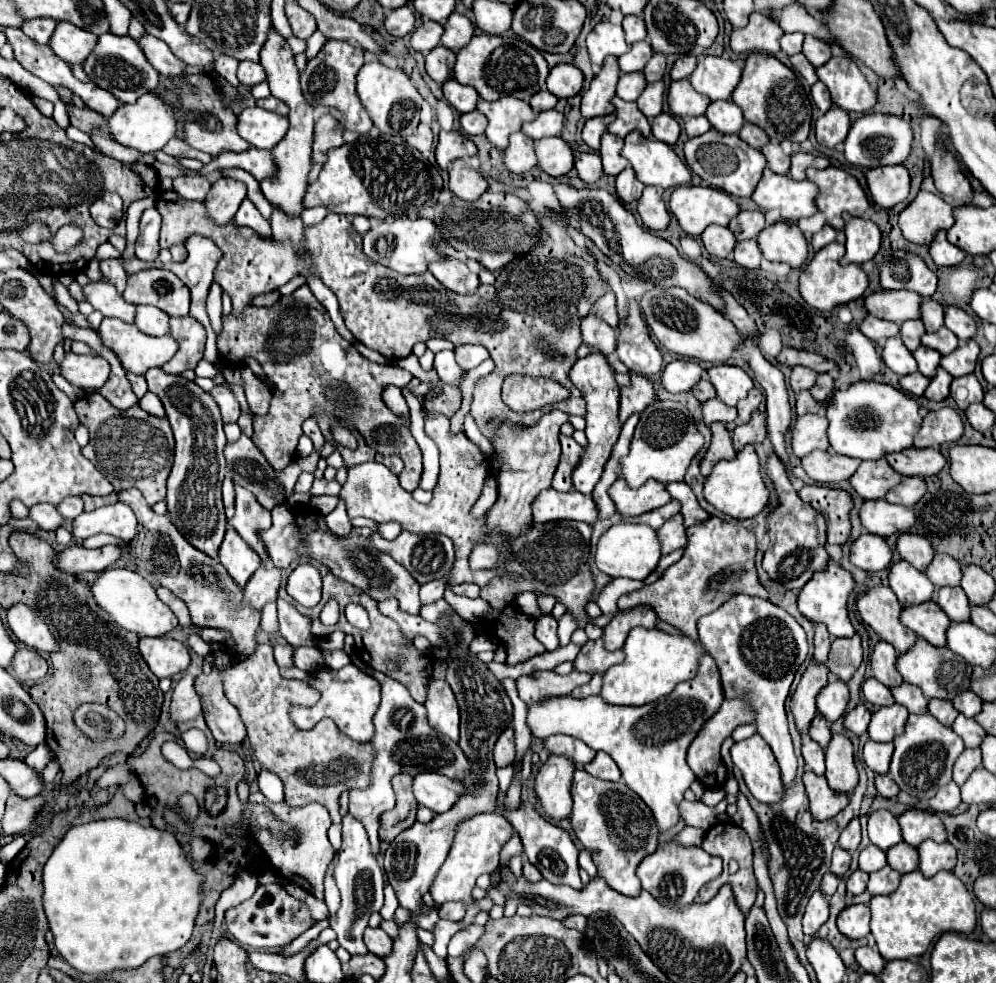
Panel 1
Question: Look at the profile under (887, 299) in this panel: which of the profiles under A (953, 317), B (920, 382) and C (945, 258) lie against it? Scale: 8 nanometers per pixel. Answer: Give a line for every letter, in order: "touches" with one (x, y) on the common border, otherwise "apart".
A: apart
B: apart
C: apart

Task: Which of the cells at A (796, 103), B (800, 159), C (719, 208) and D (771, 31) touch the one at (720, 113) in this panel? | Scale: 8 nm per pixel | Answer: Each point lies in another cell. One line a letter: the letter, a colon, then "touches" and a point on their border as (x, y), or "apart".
A: touches (739, 107)
B: apart
C: apart
D: apart

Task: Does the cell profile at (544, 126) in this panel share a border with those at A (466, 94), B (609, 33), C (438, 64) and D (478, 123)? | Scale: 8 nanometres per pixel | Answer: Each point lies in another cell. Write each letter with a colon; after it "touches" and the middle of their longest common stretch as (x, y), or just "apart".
A: apart
B: apart
C: apart
D: apart

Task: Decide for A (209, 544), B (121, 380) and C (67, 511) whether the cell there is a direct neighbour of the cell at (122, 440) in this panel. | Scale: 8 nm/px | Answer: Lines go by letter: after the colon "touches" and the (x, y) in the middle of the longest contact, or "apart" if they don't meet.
A: touches (173, 455)
B: touches (114, 406)
C: touches (83, 503)

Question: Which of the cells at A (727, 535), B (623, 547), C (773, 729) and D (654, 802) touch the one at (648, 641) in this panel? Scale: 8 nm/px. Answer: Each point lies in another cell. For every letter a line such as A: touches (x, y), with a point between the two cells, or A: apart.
A: touches (689, 637)
B: apart
C: touches (704, 645)
D: touches (660, 696)

